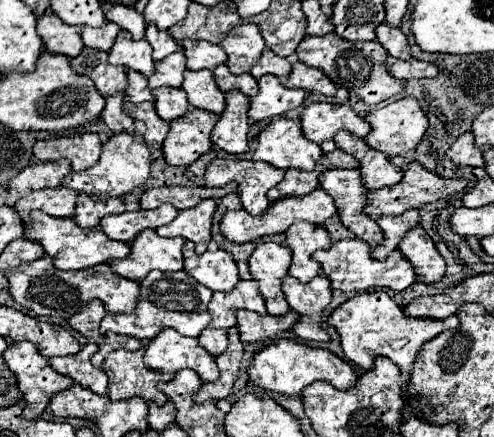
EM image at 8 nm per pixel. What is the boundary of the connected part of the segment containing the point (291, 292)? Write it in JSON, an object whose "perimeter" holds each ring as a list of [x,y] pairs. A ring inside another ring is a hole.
{"perimeter":[[[287,274],[283,278],[283,292],[291,310],[301,316],[293,326],[293,332],[303,340],[325,342],[329,336],[321,328],[321,316],[331,302],[331,284],[327,276],[315,276],[311,282],[303,284]]]}

